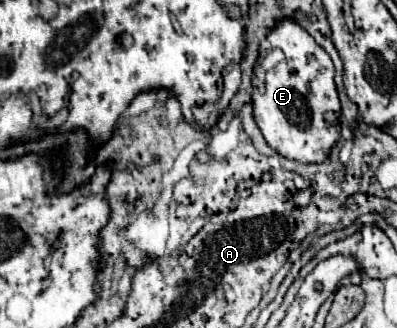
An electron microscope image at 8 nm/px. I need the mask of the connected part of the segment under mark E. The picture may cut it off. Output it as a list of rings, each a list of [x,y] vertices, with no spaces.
[[[282,18],[276,28],[270,30],[266,40],[262,40],[260,52],[270,52],[274,48],[284,52],[284,60],[268,70],[264,78],[254,78],[254,116],[258,128],[262,130],[268,146],[280,156],[302,164],[320,164],[330,156],[334,144],[340,140],[342,106],[334,84],[334,64],[330,56],[314,42],[314,38],[302,26],[298,26],[298,22],[290,22],[290,18]]]

